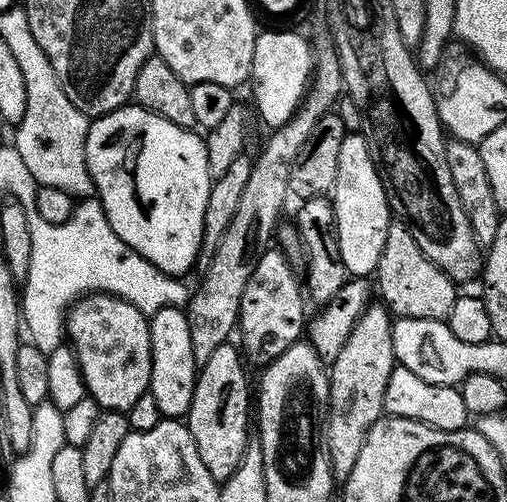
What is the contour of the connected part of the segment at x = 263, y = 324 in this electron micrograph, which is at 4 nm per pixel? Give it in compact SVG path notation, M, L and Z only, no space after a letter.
M276 248L266 249L259 263L255 263L255 271L251 271L251 279L247 279L247 288L243 291L243 303L239 303L239 345L250 366L264 367L279 359L287 347L302 340L307 329L306 294L298 278L297 281L293 278L284 255L280 253L282 250Z

